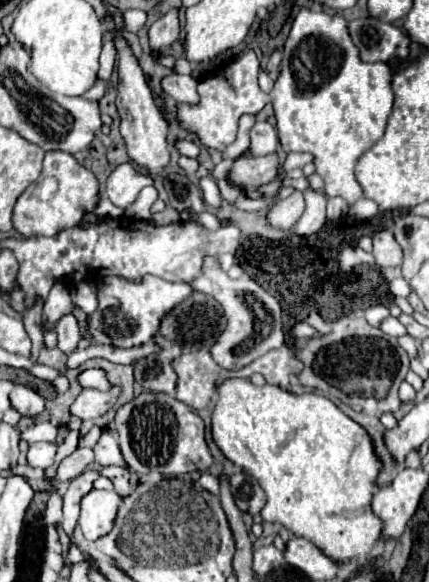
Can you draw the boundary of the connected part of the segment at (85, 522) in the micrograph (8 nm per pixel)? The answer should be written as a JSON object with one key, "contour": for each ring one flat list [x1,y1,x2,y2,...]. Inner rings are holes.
{"contour":[[92,490,82,498,78,526,90,542,112,530,120,502,122,498,114,490]]}

